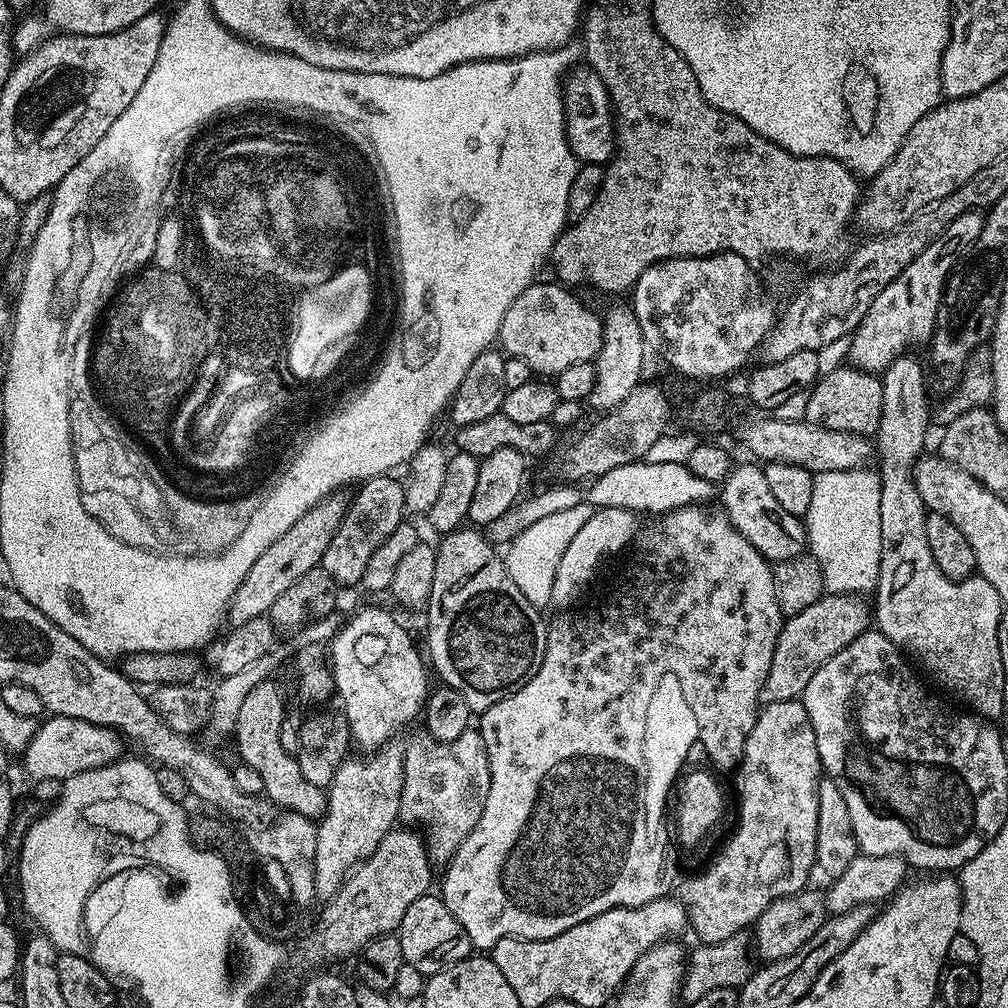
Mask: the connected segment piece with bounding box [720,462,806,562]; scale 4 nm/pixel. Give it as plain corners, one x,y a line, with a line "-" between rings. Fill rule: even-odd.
737,463
722,481
724,489
720,500
724,503
723,515
729,524
749,540
769,561
788,560
791,556
801,555
806,548
805,525
801,517
786,514
782,505
774,499
774,494
766,486
764,469
759,463

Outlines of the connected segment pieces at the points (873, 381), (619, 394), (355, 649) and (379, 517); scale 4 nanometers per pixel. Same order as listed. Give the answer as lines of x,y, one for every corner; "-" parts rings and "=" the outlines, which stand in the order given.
836,368
833,372
825,371
820,379
812,385
807,393
808,405
802,413
803,419
810,424
817,424
826,430
838,430
839,432
849,432
869,438
875,437
880,428
882,418
882,392
884,381
879,375
871,376
868,372
863,372
860,368
=
631,307
612,308
608,313
603,313
602,327
604,341
600,344
600,350
594,361
596,380
586,404
589,409
592,407
600,408
599,410
611,410
617,408
636,389
636,385
641,383
640,371
644,368
646,345
642,338
642,330
638,326
638,320
=
364,608
352,617
348,616
341,630
331,639
330,647
331,683
344,703
342,711
357,745
381,745
384,738
421,713
430,695
425,657
421,649
420,652
416,649
411,634
386,609
=
392,474
375,476
363,481
355,489
355,492
357,491
356,497
351,497
334,538
330,538
330,546
326,546
326,554
322,561
322,567
326,570
326,574
330,574
330,578
337,586
344,586
344,584
359,585
364,579
366,566
369,565
374,550
378,550
378,546
382,546
382,542
386,542
386,538
390,538
390,534
394,534
394,530
398,530
398,526
405,519
404,486
399,479
396,481
394,477
395,475

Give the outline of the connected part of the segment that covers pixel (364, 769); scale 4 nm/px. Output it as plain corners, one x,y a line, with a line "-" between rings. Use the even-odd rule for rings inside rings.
381,747
379,750
372,750
369,756
361,760
349,758
342,762
338,774
334,774
332,785
326,789
328,798
328,809
323,816
319,817
316,837
316,858
314,860
314,876
316,888
321,897
330,898
340,888
340,884
348,877
353,867
364,860
382,842
387,832
397,827
401,819
400,803
402,802
402,788
404,786
404,757
403,751
396,748

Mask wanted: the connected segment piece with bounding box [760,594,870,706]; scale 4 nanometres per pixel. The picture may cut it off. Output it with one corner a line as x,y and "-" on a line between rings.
825,594
818,602
814,602
814,606
806,606
806,610
787,617
781,623
778,640
774,646
774,658
770,662
766,682
760,691
761,705
765,706
803,697
806,686
810,686
810,678
814,678
814,674
818,674
820,667
834,654
838,654
838,650
850,646
850,642
854,642
854,638
858,638
866,631
870,624
869,615
867,618
855,602
857,601
849,595

